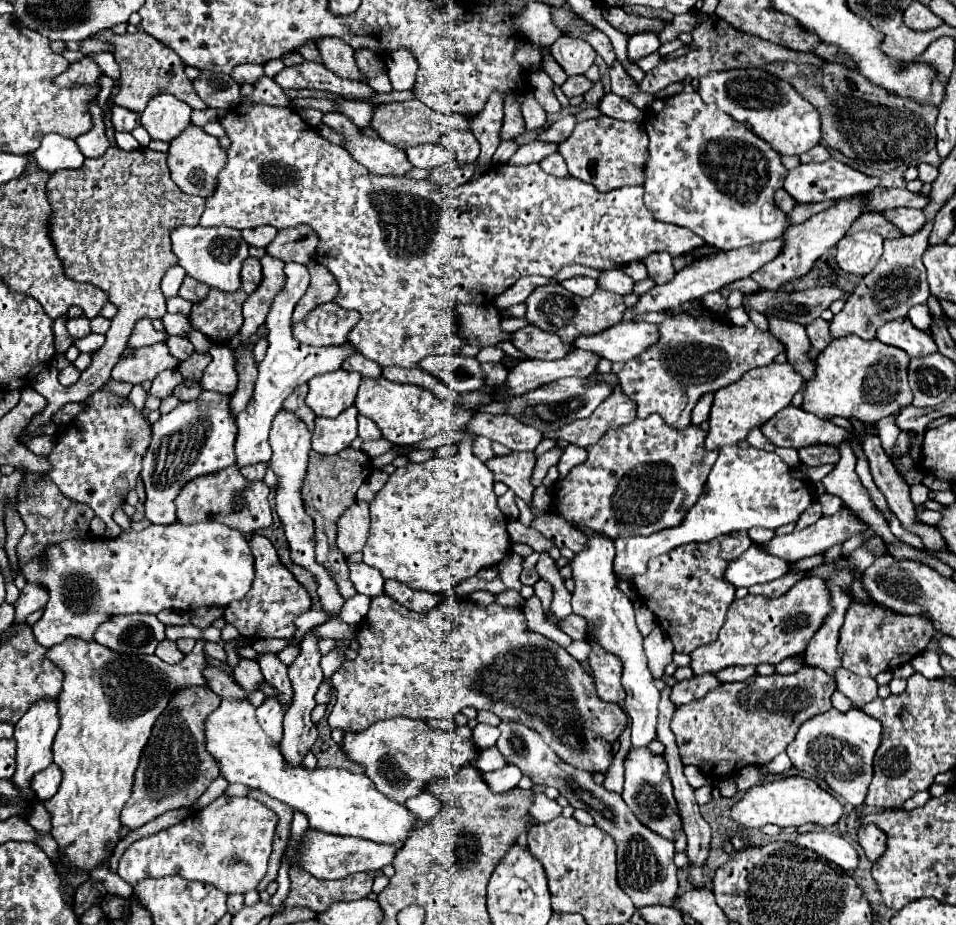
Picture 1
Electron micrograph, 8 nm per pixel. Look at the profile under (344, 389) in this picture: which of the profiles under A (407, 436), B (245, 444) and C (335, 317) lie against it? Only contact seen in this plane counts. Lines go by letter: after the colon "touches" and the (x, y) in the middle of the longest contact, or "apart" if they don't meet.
A: touches (357, 391)
B: touches (323, 373)
C: apart

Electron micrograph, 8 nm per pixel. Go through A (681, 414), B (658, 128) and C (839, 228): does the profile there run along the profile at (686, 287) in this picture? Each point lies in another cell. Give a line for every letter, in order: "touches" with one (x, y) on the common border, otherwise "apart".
A: touches (685, 303)
B: touches (753, 244)
C: touches (770, 260)

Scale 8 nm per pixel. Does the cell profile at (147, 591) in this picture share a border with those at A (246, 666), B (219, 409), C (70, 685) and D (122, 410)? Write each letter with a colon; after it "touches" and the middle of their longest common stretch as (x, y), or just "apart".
A: apart
B: touches (163, 523)
C: touches (73, 636)
D: touches (112, 538)

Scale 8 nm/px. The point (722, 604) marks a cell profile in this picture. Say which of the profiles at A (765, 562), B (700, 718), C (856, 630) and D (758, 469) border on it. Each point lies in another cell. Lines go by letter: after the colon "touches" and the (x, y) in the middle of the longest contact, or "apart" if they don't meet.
A: touches (727, 578)
B: apart
C: apart
D: touches (667, 553)

